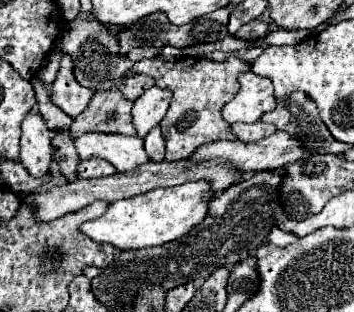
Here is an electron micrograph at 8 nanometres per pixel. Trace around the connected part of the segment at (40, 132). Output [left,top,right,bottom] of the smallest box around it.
[20,111,52,177]

